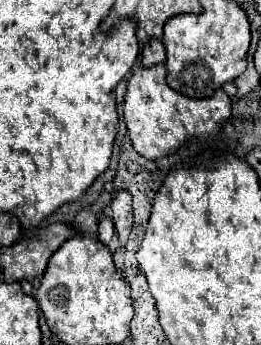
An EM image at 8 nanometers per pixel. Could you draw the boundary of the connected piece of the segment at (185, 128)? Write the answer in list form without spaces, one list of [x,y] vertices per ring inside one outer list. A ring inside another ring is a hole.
[[[167,65],[163,75],[165,75],[165,81],[157,83],[153,79],[153,73],[139,69],[127,79],[127,93],[123,103],[125,123],[127,123],[133,149],[145,159],[157,159],[157,157],[169,155],[177,147],[181,147],[189,137],[215,135],[219,127],[231,115],[229,95],[222,89],[219,89],[212,97],[190,98],[183,93],[177,93],[175,89],[167,85]]]

